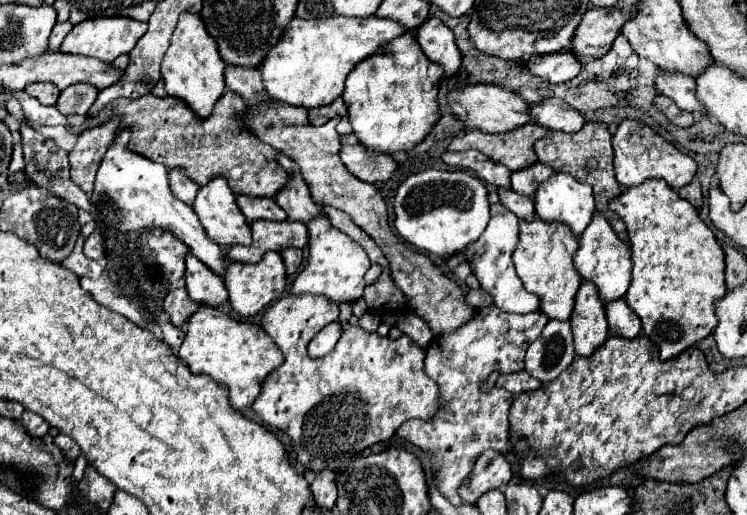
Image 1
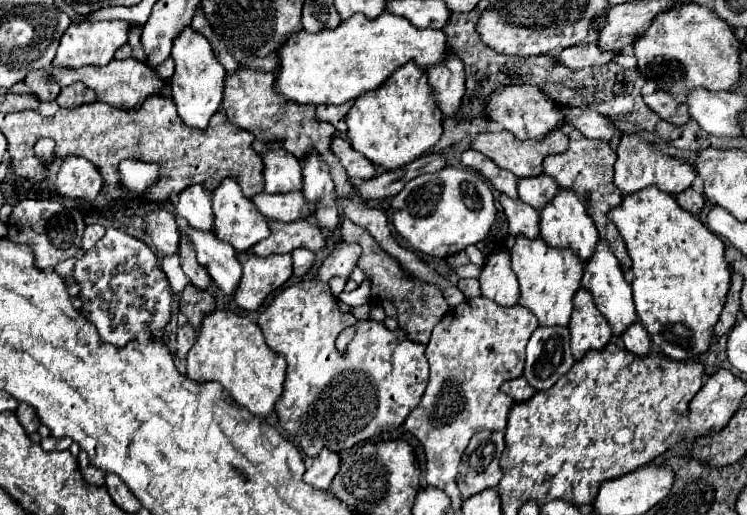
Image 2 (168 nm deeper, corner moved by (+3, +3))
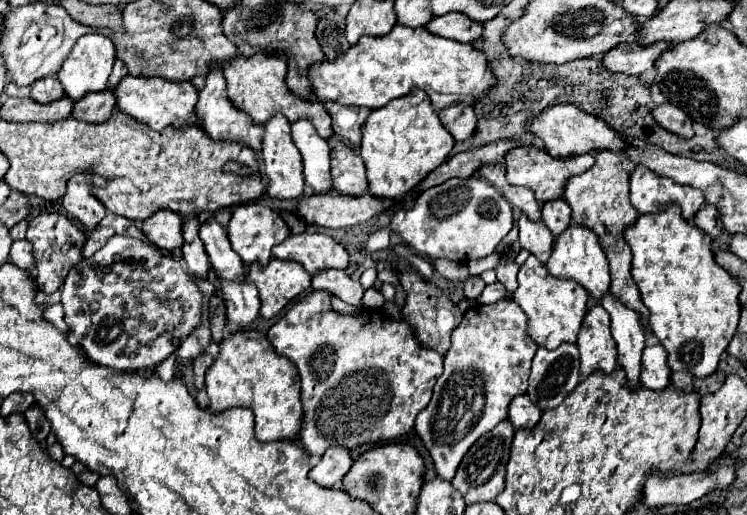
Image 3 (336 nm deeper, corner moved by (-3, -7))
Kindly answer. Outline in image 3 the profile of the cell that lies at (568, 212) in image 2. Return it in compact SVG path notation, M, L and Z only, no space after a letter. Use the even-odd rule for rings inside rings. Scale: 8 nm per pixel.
M570 224L568 230L564 230L564 234L560 234L554 242L552 248L552 256L548 260L548 272L558 276L558 278L572 278L578 284L582 284L590 296L594 296L596 300L600 300L608 288L610 288L610 272L608 272L608 258L596 238L596 234L592 234L592 230L588 230L586 226L574 226Z

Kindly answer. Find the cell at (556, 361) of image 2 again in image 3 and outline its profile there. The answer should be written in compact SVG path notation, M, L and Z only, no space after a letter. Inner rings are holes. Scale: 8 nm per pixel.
M562 342L556 350L540 346L532 360L528 396L540 410L556 408L578 386L578 348Z

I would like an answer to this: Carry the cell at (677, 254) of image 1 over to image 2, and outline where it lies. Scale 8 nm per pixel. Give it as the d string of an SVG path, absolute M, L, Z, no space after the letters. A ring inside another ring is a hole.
M644 188L634 196L626 196L618 208L610 210L610 220L624 236L628 254L632 258L634 304L652 344L672 360L692 360L708 352L714 336L714 324L720 318L730 288L730 268L724 258L722 240L694 214L682 210L674 196L666 196L666 192L658 188Z

